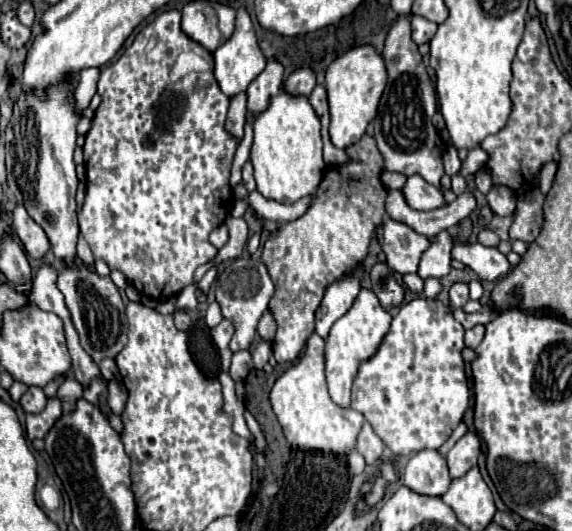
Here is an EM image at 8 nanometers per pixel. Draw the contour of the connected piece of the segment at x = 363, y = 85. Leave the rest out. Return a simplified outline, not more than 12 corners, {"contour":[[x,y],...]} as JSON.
{"contour":[[372,46],[350,48],[326,70],[330,140],[364,136],[386,86]]}

